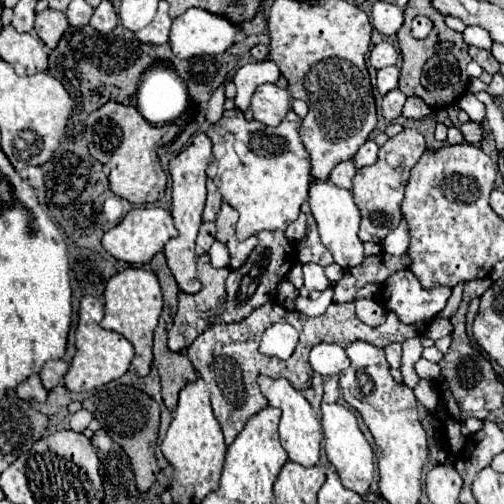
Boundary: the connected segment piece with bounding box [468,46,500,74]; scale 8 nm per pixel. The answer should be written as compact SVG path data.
M470 46L468 52L470 52L472 60L476 60L488 74L498 74L498 66L500 66L500 64L498 64L496 58L490 54L490 50L482 50L482 48Z

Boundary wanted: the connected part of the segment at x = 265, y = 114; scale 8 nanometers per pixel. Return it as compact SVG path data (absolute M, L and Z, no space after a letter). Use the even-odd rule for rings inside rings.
M262 84L252 96L254 120L266 126L278 126L290 110L290 94L276 84Z

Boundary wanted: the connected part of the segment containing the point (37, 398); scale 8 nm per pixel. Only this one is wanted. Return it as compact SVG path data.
M32 374L24 384L20 384L20 388L16 388L16 394L28 402L46 402L46 398L48 398L46 388L42 386L40 376L36 376L36 374Z

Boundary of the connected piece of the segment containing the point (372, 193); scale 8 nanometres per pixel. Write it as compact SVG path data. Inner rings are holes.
M404 128L400 134L390 138L378 152L378 162L366 168L360 168L354 176L354 202L360 208L362 224L360 224L360 240L380 244L392 230L396 230L402 212L400 204L404 200L404 188L408 184L408 172L426 152L426 144L420 132Z

